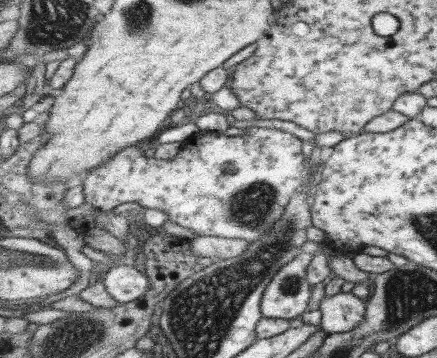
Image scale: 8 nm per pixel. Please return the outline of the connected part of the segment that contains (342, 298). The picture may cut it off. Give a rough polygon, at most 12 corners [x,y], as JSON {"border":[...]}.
{"border":[[352,292],[322,300],[322,326],[346,332],[365,319],[367,300]]}

